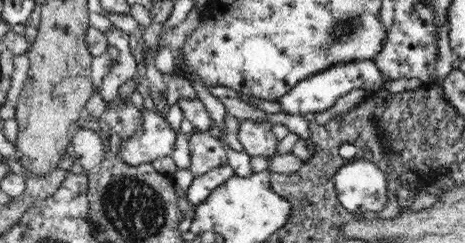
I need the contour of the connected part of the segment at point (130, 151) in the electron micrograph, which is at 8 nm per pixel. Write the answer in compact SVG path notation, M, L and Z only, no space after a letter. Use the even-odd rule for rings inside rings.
M143 110L141 113L143 132L127 138L120 137L117 156L129 166L151 163L155 159L170 156L176 143L176 132L164 115Z

